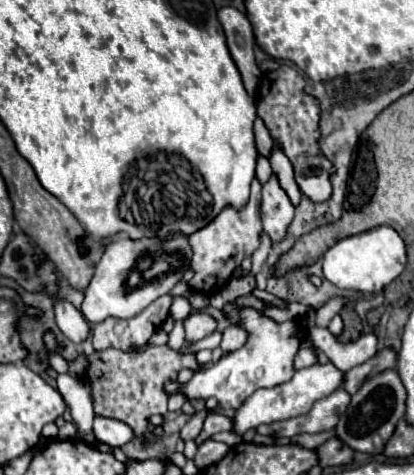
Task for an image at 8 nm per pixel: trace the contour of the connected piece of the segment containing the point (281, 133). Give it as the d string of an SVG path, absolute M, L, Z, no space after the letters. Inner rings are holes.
M284 64L284 80L260 80L258 86L258 116L264 120L274 144L288 156L294 168L294 178L300 192L314 204L322 204L332 198L332 174L336 166L320 150L320 104L314 96L302 94L304 78Z

